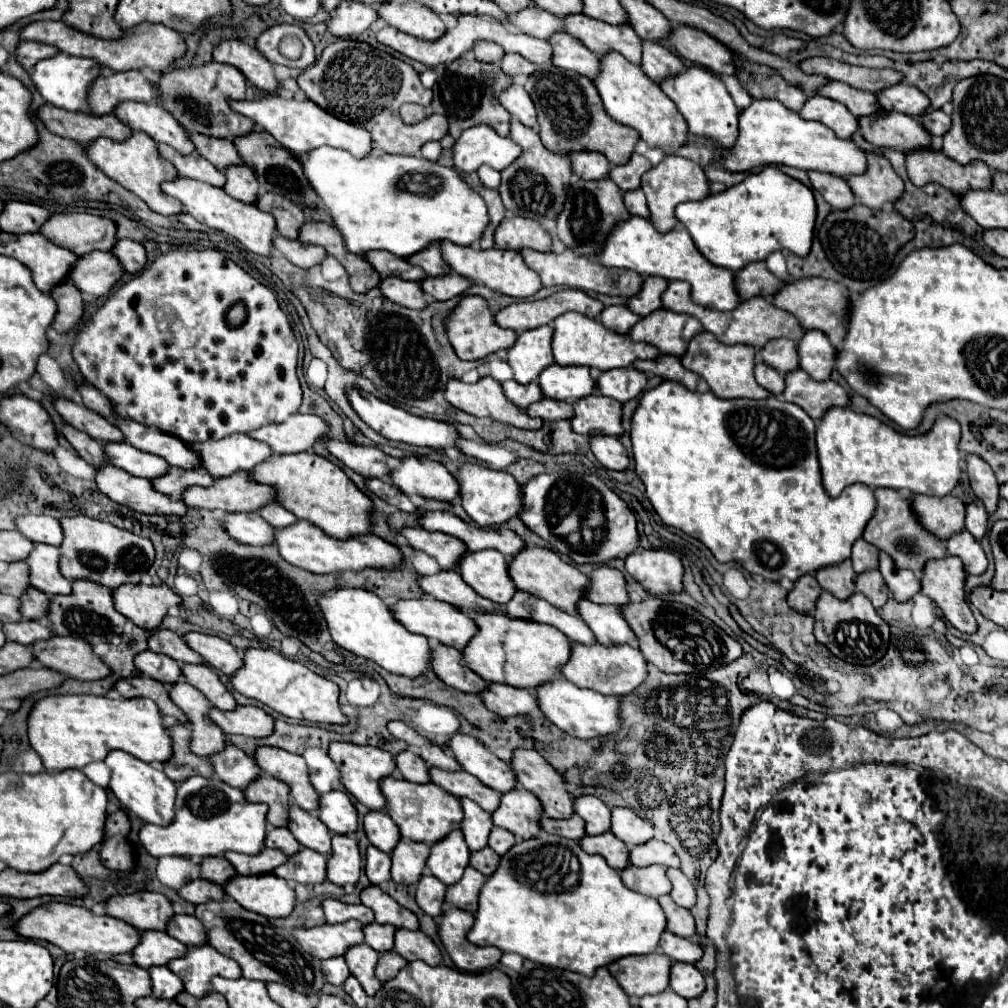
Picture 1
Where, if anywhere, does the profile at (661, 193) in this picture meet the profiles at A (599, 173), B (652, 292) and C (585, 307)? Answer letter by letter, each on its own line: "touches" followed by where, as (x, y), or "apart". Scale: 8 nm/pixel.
A: apart
B: apart
C: apart

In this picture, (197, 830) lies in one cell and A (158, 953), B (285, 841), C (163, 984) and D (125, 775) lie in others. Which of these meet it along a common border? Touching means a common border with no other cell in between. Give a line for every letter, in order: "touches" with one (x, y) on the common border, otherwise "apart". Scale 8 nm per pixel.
A: apart
B: touches (265, 837)
C: apart
D: touches (174, 813)

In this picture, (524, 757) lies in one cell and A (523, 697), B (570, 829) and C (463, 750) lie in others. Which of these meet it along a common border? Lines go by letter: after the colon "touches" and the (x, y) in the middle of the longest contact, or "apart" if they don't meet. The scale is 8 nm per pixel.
A: apart
B: touches (558, 818)
C: touches (514, 774)

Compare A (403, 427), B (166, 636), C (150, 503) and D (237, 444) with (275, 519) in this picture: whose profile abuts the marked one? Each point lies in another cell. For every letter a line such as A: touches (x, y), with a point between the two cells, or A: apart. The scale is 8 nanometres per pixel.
A: apart
B: apart
C: apart
D: apart

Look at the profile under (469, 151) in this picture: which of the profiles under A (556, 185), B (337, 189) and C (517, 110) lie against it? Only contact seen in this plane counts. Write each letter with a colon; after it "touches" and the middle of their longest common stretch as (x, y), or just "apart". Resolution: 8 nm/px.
A: touches (518, 156)
B: touches (458, 170)
C: apart

